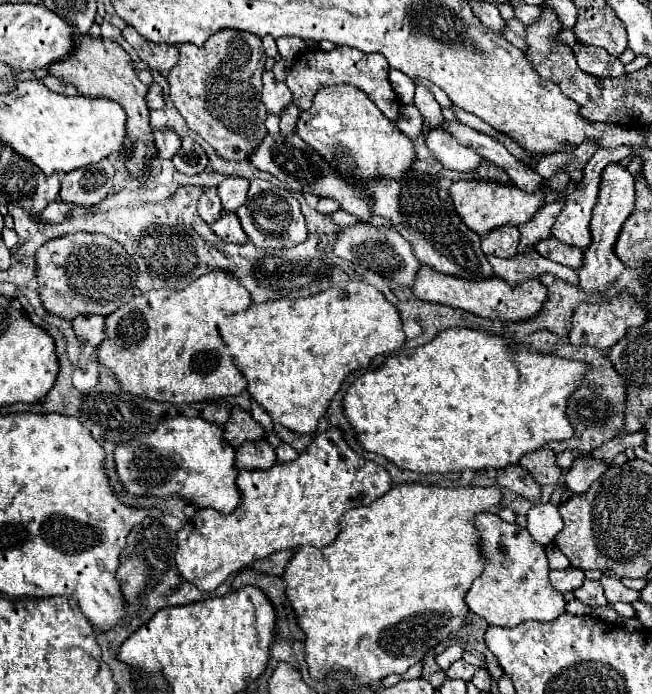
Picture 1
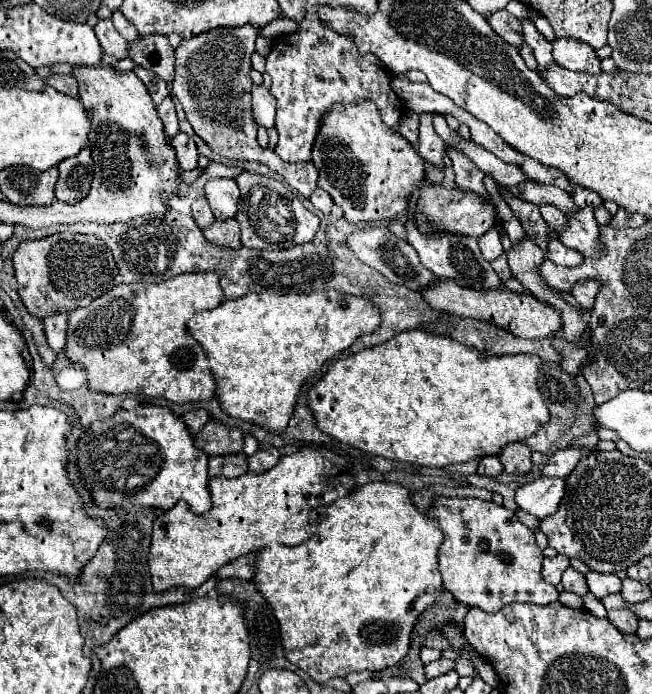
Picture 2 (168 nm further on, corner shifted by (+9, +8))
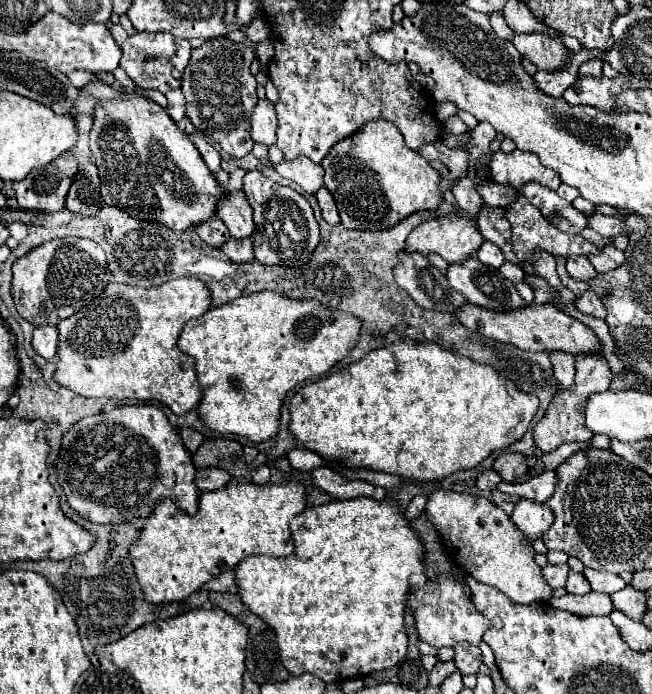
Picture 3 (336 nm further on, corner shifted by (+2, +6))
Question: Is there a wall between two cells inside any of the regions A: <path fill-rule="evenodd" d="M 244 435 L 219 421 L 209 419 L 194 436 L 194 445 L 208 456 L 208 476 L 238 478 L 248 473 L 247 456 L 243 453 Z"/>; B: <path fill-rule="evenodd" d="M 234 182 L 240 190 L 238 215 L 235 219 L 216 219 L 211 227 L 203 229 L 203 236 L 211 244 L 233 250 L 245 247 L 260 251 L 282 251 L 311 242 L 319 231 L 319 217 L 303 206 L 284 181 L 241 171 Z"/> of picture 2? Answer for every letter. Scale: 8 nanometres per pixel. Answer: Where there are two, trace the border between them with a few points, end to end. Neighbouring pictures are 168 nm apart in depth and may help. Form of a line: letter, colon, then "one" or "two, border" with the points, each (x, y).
A: two, border (242, 453), (225, 454), (208, 457)
B: two, border (233, 219), (237, 222), (239, 239), (242, 246)

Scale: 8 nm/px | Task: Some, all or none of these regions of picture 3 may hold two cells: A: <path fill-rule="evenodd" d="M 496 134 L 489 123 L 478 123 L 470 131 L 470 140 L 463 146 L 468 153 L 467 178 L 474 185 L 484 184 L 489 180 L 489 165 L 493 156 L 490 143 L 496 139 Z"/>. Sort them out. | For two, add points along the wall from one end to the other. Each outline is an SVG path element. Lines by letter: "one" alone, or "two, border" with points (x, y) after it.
A: one

